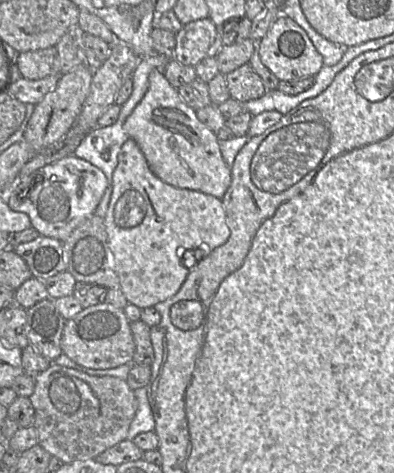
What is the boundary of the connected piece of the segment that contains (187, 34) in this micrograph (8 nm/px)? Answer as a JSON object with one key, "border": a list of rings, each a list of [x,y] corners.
{"border":[[[209,18],[183,25],[175,38],[173,59],[191,67],[195,67],[203,59],[215,57],[223,47],[219,31]]]}

